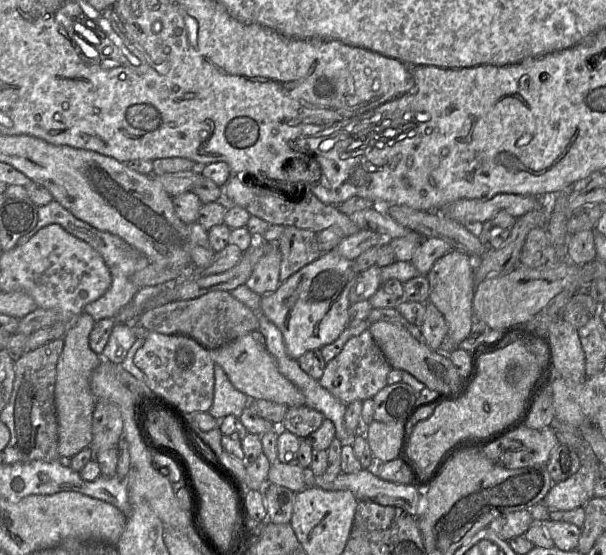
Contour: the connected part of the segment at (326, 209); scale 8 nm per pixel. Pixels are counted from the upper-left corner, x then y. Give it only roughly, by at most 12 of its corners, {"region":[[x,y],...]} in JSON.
{"region":[[238,175],[222,187],[229,206],[270,225],[315,233],[360,231],[338,205],[289,197]]}

